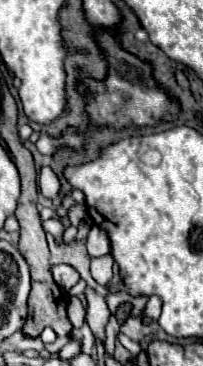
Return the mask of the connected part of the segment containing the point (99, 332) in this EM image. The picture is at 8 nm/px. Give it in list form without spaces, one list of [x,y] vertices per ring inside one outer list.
[[[86,287],[84,297],[88,301],[86,323],[92,329],[96,341],[104,343],[106,341],[106,325],[108,325],[108,319],[112,315],[110,309],[108,309],[108,305],[106,305],[106,299],[100,293],[96,293],[94,289],[90,289],[90,287]]]

